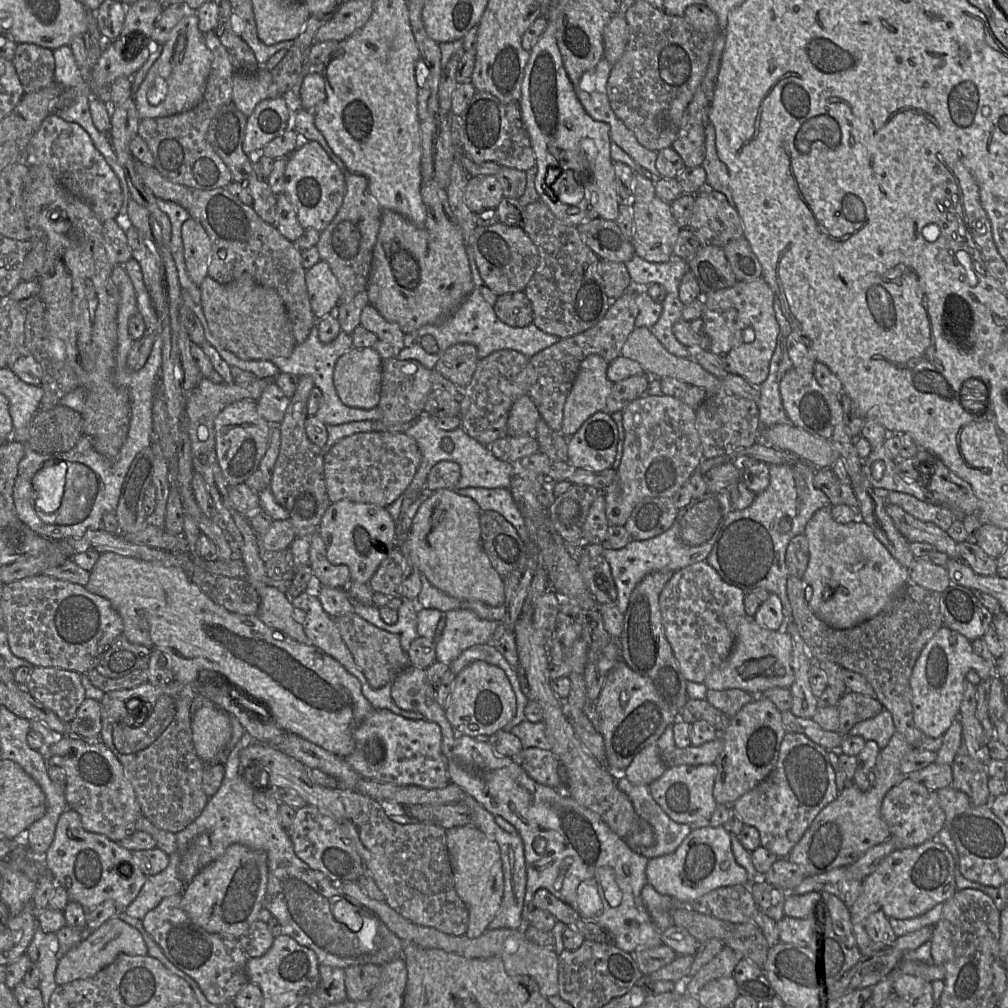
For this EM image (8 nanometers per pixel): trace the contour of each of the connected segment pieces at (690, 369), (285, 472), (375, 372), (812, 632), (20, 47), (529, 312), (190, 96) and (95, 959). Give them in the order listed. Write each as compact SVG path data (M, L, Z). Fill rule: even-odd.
M635 327L624 343L621 356L638 362L645 373L657 379L669 377L704 389L708 394L722 391L721 380L706 371L691 357L682 358L669 353L660 341L646 327Z
M300 376L283 420L279 424L272 424L278 425L280 430L280 448L269 485L277 503L289 513L297 536L311 537L317 532L321 519L331 504L324 476L324 453L309 440L305 431L307 402L314 387L310 376Z
M355 348L336 362L333 382L346 406L372 409L380 400L383 359L374 348Z
M789 575L786 591L793 622L814 662L830 661L863 675L872 685L876 699L891 713L896 731L918 749L925 735L914 723L910 677L923 648L944 626L940 593L910 582L880 614L855 627L837 630L811 611L806 600L807 586L802 579Z
M17 44L11 60L25 93L39 91L55 82L53 51L30 44Z
M524 292L497 296L493 306L497 317L511 327L525 327L533 322L533 308Z
M198 16L184 17L171 31L169 39L161 47L161 54L149 69L138 90L133 93L133 99L141 119L171 116L193 109L201 101L206 90L211 63L212 52L206 46L204 34L198 27Z
M112 917L98 929L91 932L87 930L87 936L59 959L55 971L55 981L57 985L63 985L74 980L92 977L111 964L120 954L146 956L148 951L139 930L118 917Z

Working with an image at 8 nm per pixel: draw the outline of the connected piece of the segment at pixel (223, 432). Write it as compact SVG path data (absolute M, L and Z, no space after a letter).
M243 399L225 407L214 420L215 452L221 473L229 487L244 483L255 471L267 450L269 424L257 412L255 400Z

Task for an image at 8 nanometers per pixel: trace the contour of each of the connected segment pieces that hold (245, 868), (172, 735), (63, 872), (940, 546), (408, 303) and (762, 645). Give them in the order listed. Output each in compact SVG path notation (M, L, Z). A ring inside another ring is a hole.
M230 845L223 855L206 865L181 893L180 906L192 923L209 932L239 939L258 920L268 882L268 857L262 850Z
M173 679L162 686L146 682L131 689L106 692L100 700L100 741L123 765L142 814L157 827L172 833L183 830L199 816L209 799L202 788L205 764L198 757L192 739L192 702L195 697L193 685ZM137 705L144 711L141 719L130 713L130 708Z
M70 808L60 815L54 840L44 854L43 862L56 884L66 888L71 901L79 903L86 910L112 899L117 905L117 912L124 912L137 897L147 878L134 859L132 851L103 834L86 830L79 813ZM125 862L130 863L132 872L120 868Z
M886 503L885 510L897 530L909 543L926 542L933 545L937 551L945 553L949 558L961 560L957 543L934 523L918 520L900 506L891 503Z
M422 178L420 191L427 211L424 226L415 225L397 212L382 209L366 288L370 304L388 322L398 324L405 334L442 322L461 306L475 288L461 229L450 208L446 191L434 178L428 181Z
M744 617L737 626L736 640L725 661L703 681L709 690L740 689L759 696L767 689L790 688L794 680L791 668L792 641L788 633L772 631Z

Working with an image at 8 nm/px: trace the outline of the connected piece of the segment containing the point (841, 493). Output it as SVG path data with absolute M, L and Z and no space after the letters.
M831 468L816 469L814 486L826 494L832 506L845 504L858 512L859 501L852 487L842 483Z

